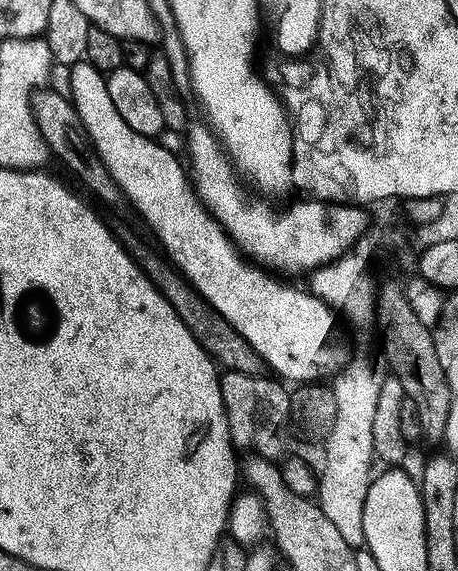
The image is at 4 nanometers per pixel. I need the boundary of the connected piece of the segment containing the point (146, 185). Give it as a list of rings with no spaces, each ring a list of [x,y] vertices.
[[[81,61],[69,66],[66,73],[66,91],[76,107],[78,117],[82,117],[82,125],[86,125],[88,140],[92,142],[98,157],[106,165],[110,177],[114,177],[118,189],[122,189],[131,210],[136,210],[144,218],[145,225],[156,234],[161,247],[159,250],[166,256],[167,262],[250,343],[259,353],[263,364],[268,369],[277,371],[276,375],[281,380],[289,384],[303,385],[323,380],[323,375],[335,376],[336,370],[344,361],[345,344],[339,338],[332,339],[332,331],[334,332],[336,327],[336,317],[332,308],[303,286],[291,287],[288,283],[279,283],[276,280],[279,278],[275,274],[269,273],[263,266],[253,265],[241,254],[236,244],[229,239],[227,231],[200,202],[193,180],[186,174],[185,164],[183,167],[179,163],[181,160],[178,156],[167,151],[153,136],[134,133],[134,129],[130,129],[126,121],[122,121],[118,109],[114,109],[114,101],[110,101],[110,89],[105,72],[94,69],[94,65],[86,61]]]

